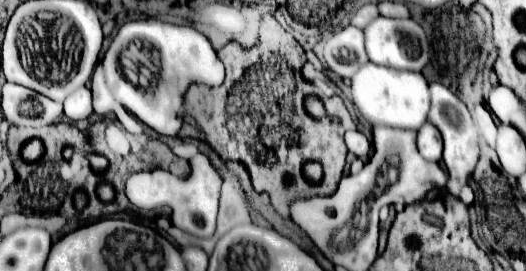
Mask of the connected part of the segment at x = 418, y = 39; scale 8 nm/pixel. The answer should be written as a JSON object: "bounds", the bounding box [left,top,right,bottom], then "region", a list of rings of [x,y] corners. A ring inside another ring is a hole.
{"bounds":[365,16,431,72],"region":[[[385,16],[375,18],[365,28],[365,48],[367,48],[371,62],[389,66],[389,68],[397,68],[397,70],[421,72],[431,58],[431,44],[427,40],[427,34],[413,18],[407,18],[407,20],[385,18]]]}

